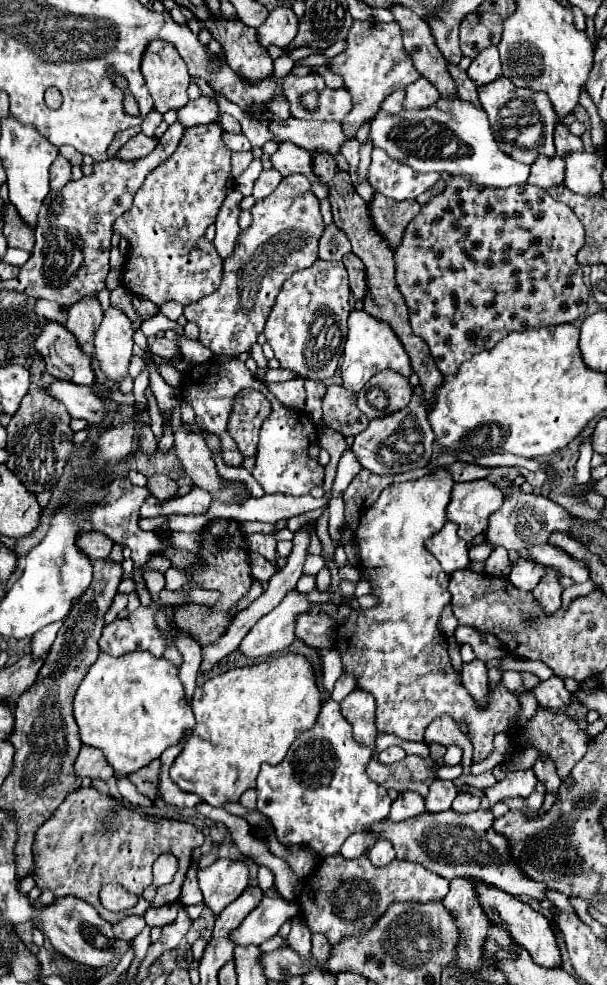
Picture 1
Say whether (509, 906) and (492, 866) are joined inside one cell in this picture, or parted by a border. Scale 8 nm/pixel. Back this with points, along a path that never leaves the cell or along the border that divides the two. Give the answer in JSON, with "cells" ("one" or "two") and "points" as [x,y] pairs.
{"cells":"two","points":[[477,882],[485,883],[486,885],[496,887],[496,889],[500,889],[500,891],[505,891],[510,895],[517,896]]}

